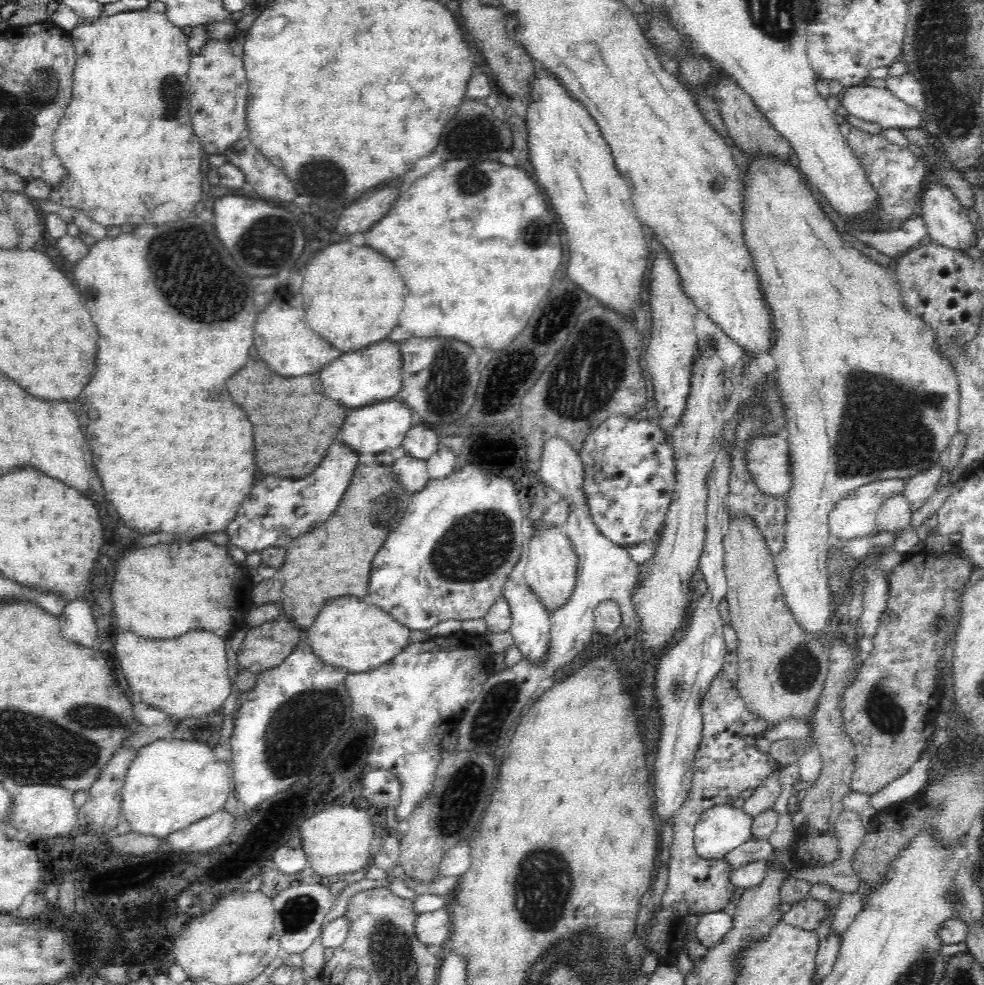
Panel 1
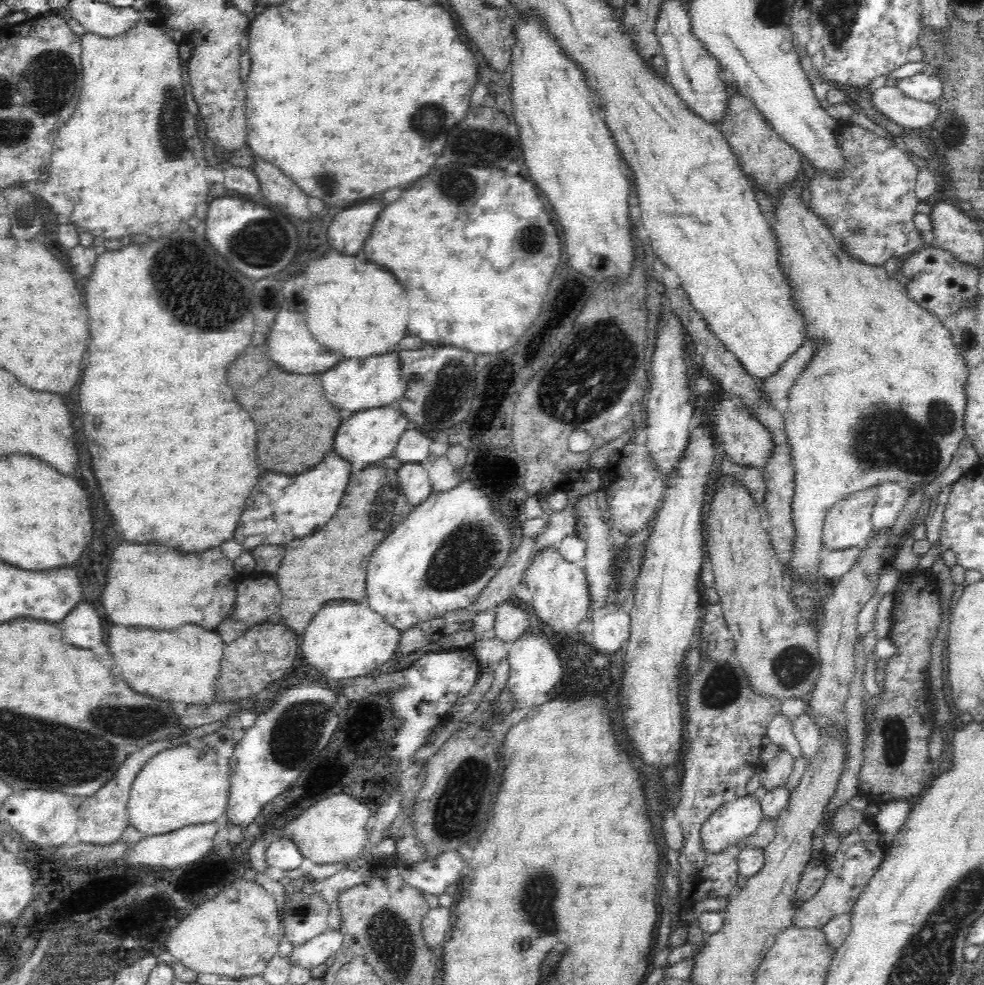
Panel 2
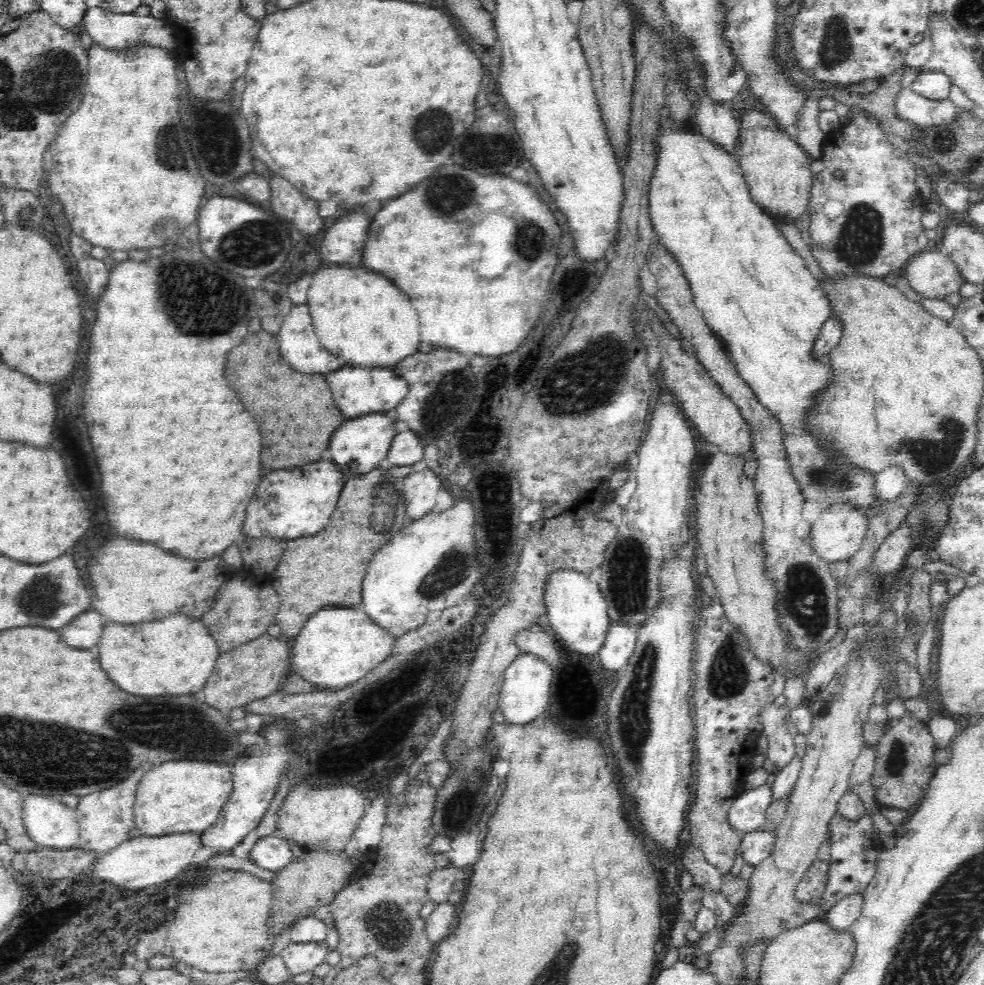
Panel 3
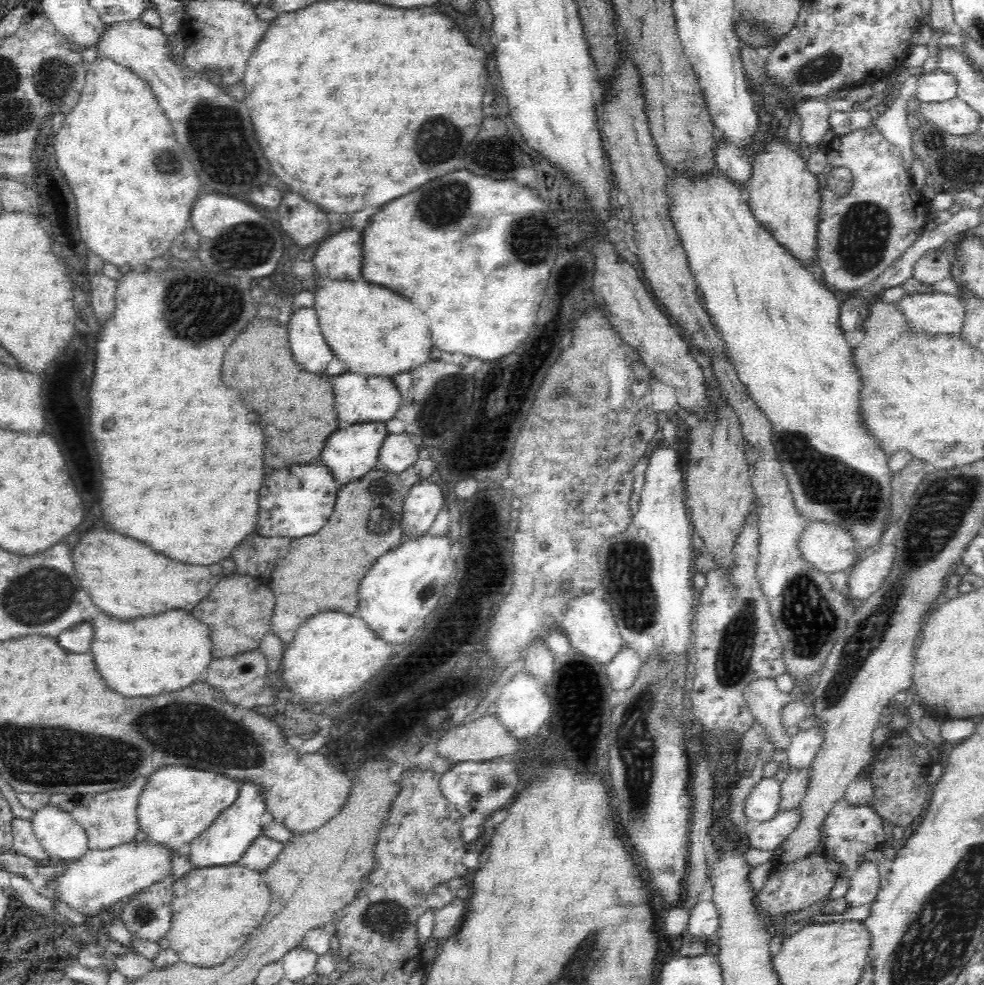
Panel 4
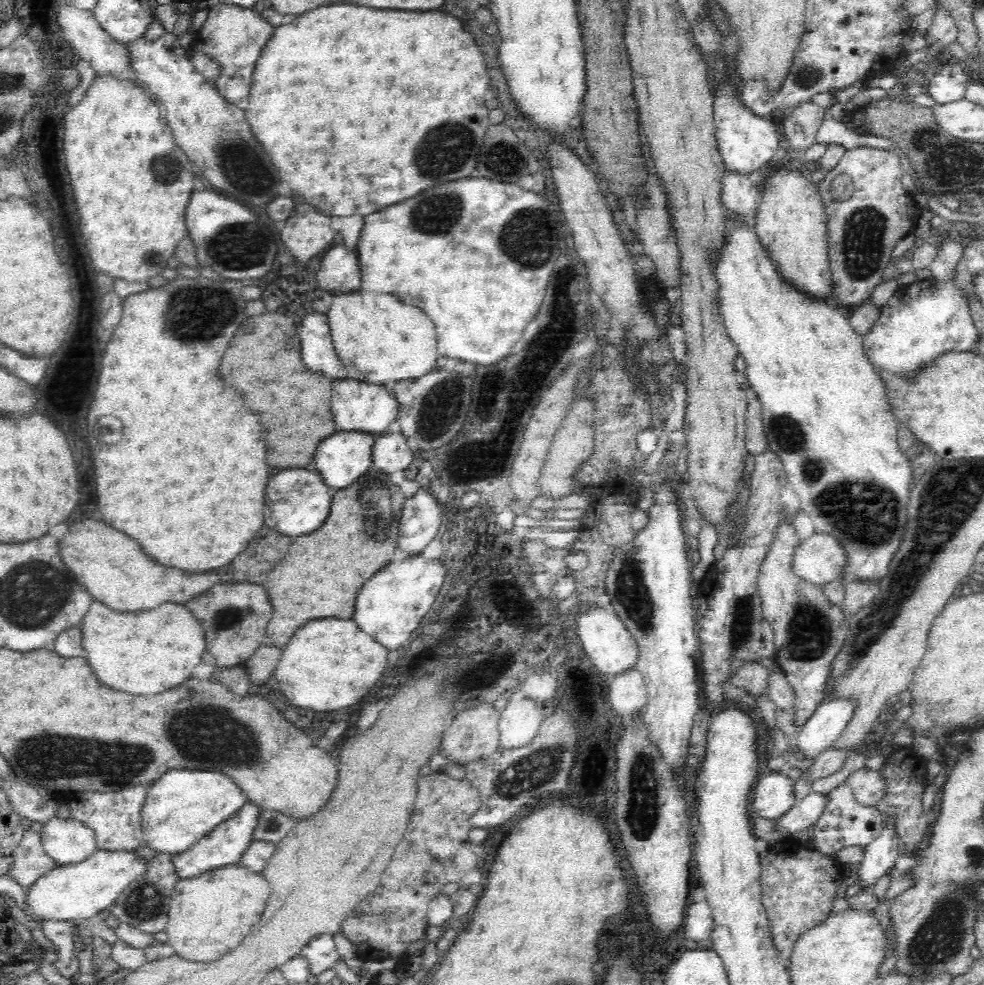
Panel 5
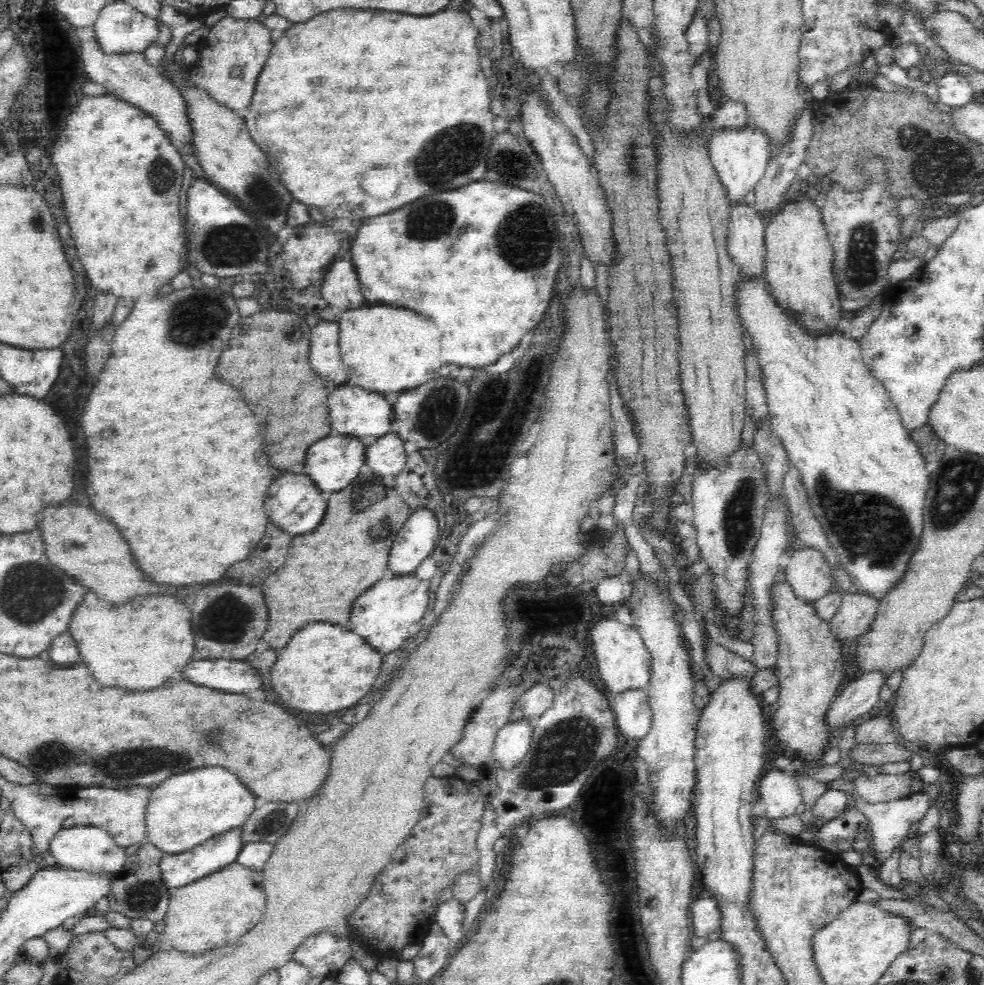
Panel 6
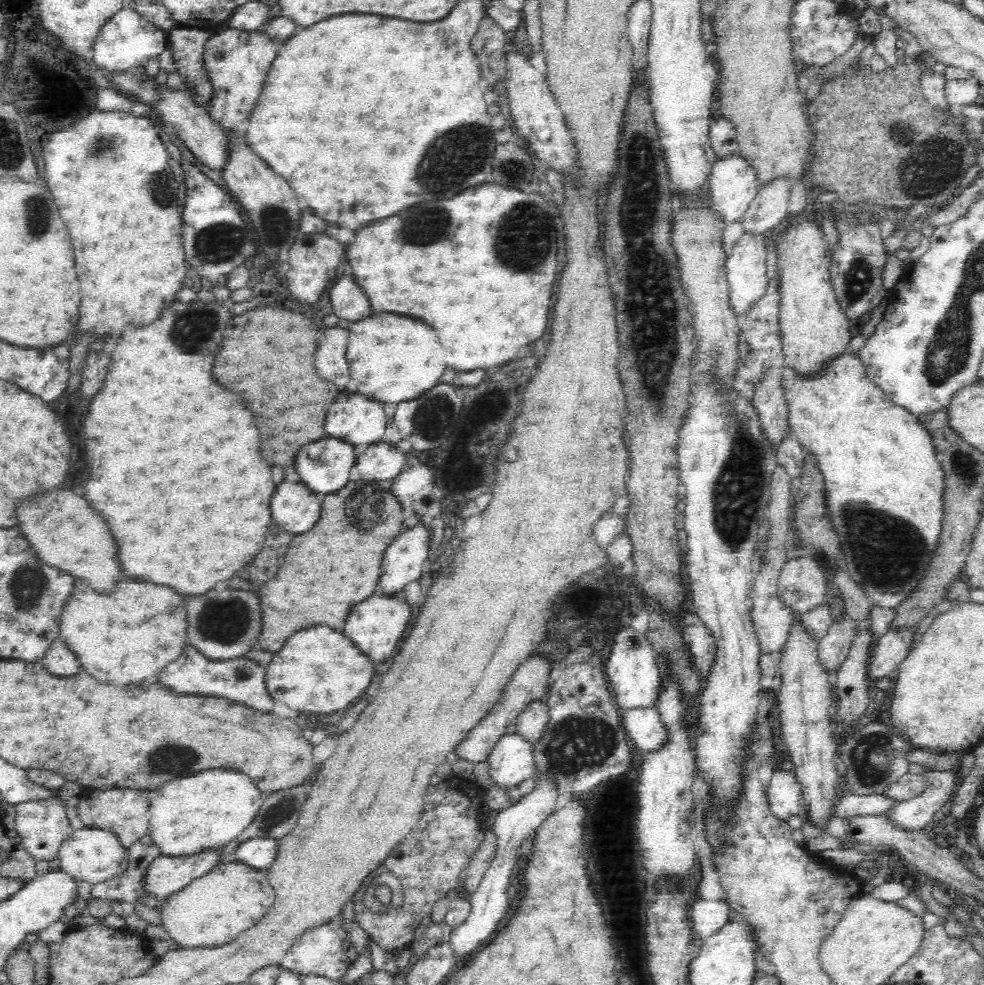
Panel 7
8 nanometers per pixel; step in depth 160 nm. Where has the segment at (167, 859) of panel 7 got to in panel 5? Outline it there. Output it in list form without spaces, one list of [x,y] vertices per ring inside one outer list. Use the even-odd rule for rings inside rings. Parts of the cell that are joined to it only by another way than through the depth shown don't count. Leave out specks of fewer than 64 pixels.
[[[246,802],[232,818],[222,824],[218,824],[212,832],[208,832],[204,838],[197,840],[186,851],[171,857],[171,863],[178,880],[188,880],[194,876],[200,876],[226,865],[238,863],[248,845],[253,841],[253,832],[258,822],[260,812]]]

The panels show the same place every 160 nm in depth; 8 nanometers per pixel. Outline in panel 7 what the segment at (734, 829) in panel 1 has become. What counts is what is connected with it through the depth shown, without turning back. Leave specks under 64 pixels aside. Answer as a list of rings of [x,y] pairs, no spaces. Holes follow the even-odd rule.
[[[793,771],[774,772],[768,786],[766,798],[772,813],[780,820],[787,821],[790,816],[803,815],[801,786]]]

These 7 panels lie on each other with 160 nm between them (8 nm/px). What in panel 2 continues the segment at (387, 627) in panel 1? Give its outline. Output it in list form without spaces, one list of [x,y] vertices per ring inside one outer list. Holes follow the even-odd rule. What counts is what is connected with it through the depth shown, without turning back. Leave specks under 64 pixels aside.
[[[342,602],[338,606],[322,608],[310,626],[299,636],[300,657],[303,663],[314,670],[319,678],[338,680],[367,676],[394,656],[401,633],[396,628],[384,624],[368,604]]]

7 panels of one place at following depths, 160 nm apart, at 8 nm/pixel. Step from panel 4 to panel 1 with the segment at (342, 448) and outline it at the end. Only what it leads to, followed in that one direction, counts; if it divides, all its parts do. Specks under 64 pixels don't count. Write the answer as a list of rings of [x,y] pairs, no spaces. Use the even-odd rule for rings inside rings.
[[[392,399],[371,404],[369,407],[356,408],[344,420],[344,426],[338,436],[342,438],[344,446],[348,446],[362,460],[368,461],[374,455],[394,450],[402,444],[405,434],[412,428],[412,414],[413,412],[402,401]]]

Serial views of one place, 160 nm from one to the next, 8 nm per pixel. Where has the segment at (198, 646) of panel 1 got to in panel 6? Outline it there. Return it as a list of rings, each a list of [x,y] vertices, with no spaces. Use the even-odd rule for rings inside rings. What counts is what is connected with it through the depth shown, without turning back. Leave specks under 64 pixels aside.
[[[87,589],[70,617],[67,632],[76,641],[80,662],[86,664],[102,686],[144,690],[164,684],[174,672],[180,672],[186,662],[196,657],[190,614],[185,603],[176,600],[176,594],[142,594],[134,600],[114,604]]]

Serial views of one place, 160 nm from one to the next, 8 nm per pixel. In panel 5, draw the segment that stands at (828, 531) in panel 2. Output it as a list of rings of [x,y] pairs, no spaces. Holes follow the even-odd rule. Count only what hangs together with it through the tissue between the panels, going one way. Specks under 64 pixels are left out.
[[[814,532],[797,544],[791,571],[803,582],[823,588],[833,580],[845,579],[844,566],[845,552],[837,540]]]

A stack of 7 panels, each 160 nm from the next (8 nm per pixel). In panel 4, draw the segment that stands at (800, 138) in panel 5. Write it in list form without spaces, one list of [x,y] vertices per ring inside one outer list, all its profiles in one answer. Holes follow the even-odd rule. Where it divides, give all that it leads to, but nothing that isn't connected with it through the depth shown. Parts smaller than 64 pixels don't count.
[[[824,98],[804,100],[790,109],[798,118],[798,130],[802,140],[813,146],[819,146],[828,131],[828,116],[831,112]]]

